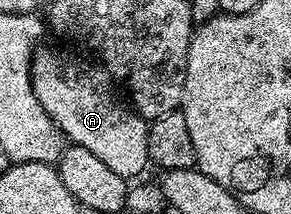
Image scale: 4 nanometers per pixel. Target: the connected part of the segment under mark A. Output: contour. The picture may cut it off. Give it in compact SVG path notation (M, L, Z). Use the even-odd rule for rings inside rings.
M39 48L30 63L30 82L34 88L34 94L40 103L40 107L44 107L47 115L62 130L63 138L67 142L80 147L88 147L88 151L92 151L92 155L97 155L102 162L108 163L108 167L112 167L112 171L116 171L116 175L134 179L133 177L142 168L147 168L148 165L147 118L135 113L123 98L122 102L114 94L116 85L110 74L101 64L95 63L93 60L90 61L81 61L78 57L69 57L68 54L61 53L58 49Z

